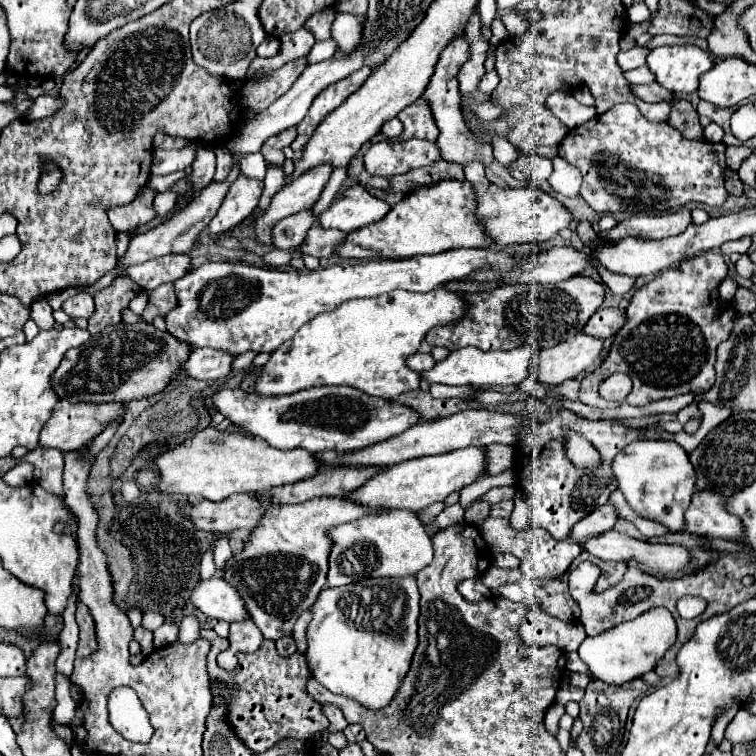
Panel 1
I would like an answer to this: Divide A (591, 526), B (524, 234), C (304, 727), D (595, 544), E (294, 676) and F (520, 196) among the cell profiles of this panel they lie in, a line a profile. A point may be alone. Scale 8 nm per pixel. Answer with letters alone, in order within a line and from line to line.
A
B F
C E
D

